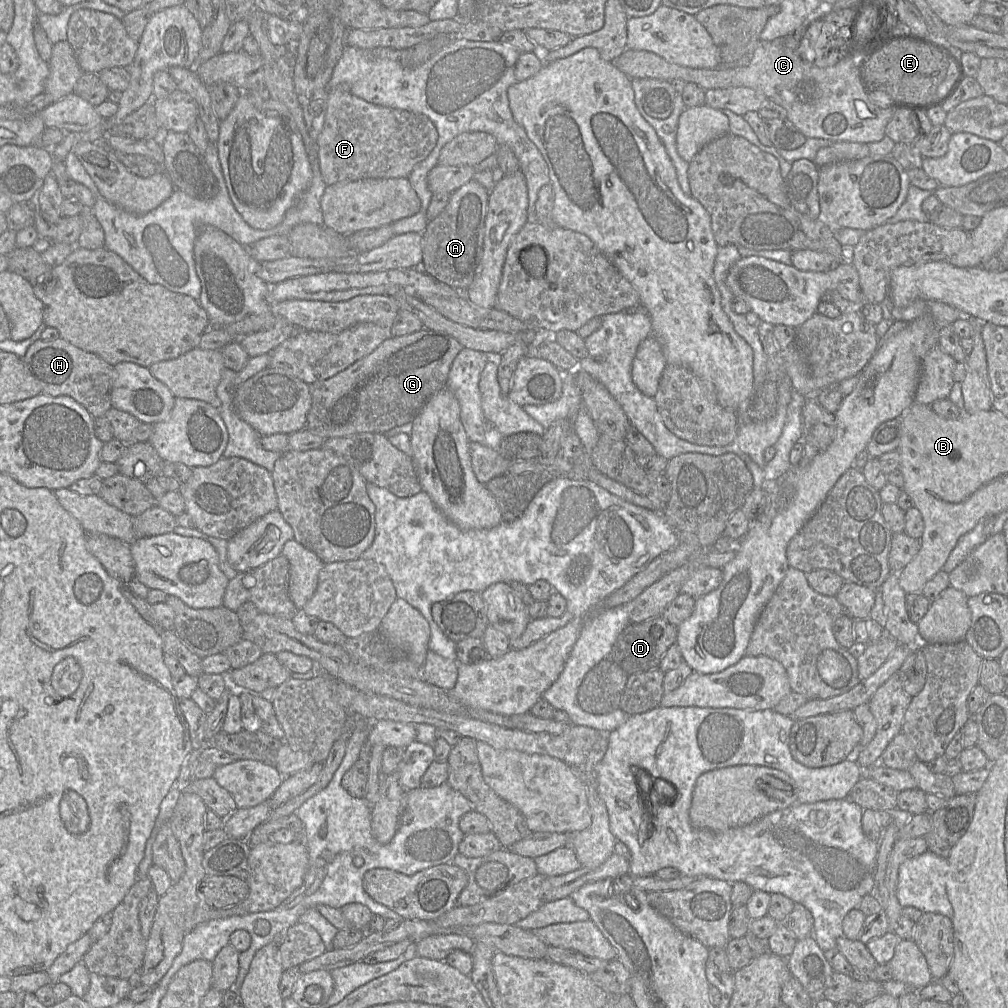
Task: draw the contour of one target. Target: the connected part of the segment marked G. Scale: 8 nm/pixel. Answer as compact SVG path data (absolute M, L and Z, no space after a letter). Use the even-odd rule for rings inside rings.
M426 327L402 336L387 338L370 354L325 380L310 385L311 406L306 427L324 439L349 436L361 432L384 434L386 431L412 422L427 400L446 388L452 363L463 346L452 336Z

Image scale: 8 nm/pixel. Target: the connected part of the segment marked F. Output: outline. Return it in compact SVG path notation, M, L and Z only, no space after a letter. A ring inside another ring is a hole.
M334 87L328 88L328 104L327 113L324 121L323 129L317 139L318 144L318 159L320 163L320 171L322 178L327 186L338 182L355 181L367 178L409 178L414 167L423 161L435 147L438 140L438 130L435 124L426 115L414 113L407 110L390 108L385 106L369 103L364 99L350 93L347 88Z

